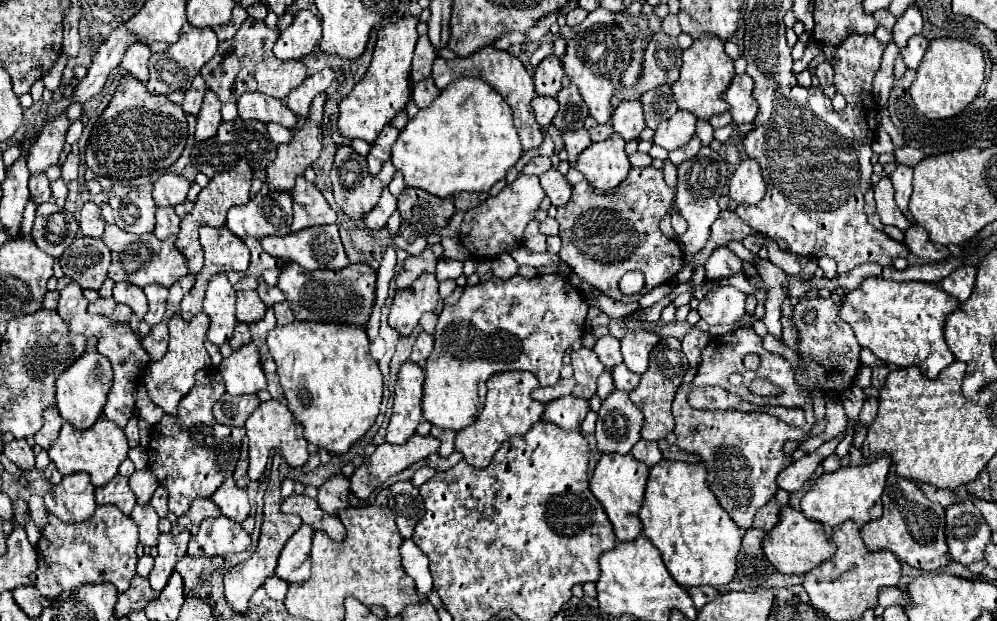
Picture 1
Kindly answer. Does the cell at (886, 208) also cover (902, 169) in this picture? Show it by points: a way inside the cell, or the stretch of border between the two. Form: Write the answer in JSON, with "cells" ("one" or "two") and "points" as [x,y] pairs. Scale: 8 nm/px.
{"cells":"two","points":[[890,178],[891,182],[893,183],[897,206],[899,206],[901,212],[903,212],[903,214],[907,216],[911,224]]}

